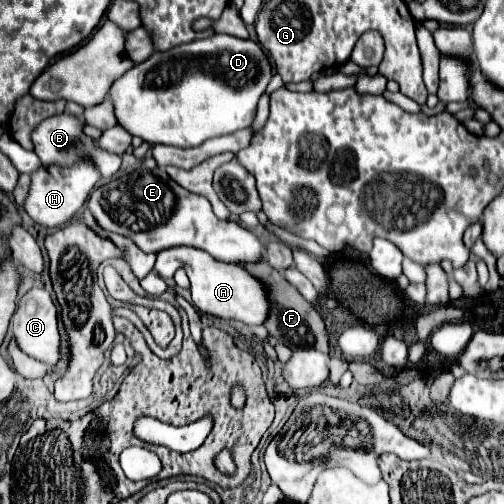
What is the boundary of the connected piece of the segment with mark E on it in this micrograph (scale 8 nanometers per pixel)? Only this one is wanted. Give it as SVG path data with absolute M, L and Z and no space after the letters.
M139 168L95 188L91 200L87 200L87 208L101 228L131 238L143 252L159 252L171 246L193 246L209 252L221 262L249 262L259 260L265 250L255 234L233 220L219 220L203 196L187 192L161 168L147 172L145 168Z

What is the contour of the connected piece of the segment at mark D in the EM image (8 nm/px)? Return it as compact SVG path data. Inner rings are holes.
M213 34L191 44L181 44L167 52L153 52L145 62L135 64L119 76L109 90L115 118L131 136L139 136L147 144L169 144L177 148L193 148L209 138L233 134L251 126L257 100L271 80L271 64L257 42L241 40L227 34Z

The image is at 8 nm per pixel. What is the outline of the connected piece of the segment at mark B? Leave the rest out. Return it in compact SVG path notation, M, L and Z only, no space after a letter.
M59 114L59 116L51 116L47 120L43 120L33 132L31 132L31 142L33 142L33 152L39 156L39 160L43 164L61 164L61 166L67 166L67 164L73 164L75 158L79 156L89 156L95 160L95 164L99 166L101 170L101 176L105 180L109 180L121 166L121 158L119 156L111 156L109 152L103 152L99 148L95 148L93 140L83 136L81 132L83 128L83 120L71 116L71 114Z

